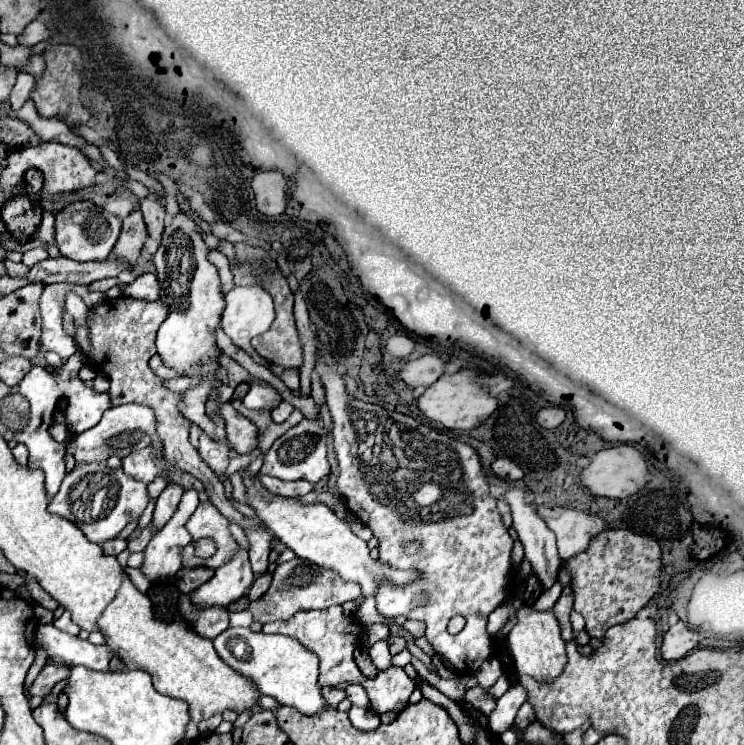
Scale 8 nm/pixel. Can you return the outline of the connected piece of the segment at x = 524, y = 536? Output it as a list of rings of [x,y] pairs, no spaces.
[[[515,482],[511,484],[509,492],[505,494],[505,500],[507,504],[511,506],[511,512],[513,512],[513,528],[517,532],[517,540],[523,544],[525,548],[525,560],[531,564],[533,568],[533,574],[537,576],[537,580],[541,582],[543,590],[549,590],[555,582],[557,582],[557,574],[561,570],[561,564],[563,560],[559,558],[557,554],[557,544],[555,544],[555,534],[547,528],[547,524],[539,518],[539,514],[525,502],[525,494],[527,490],[517,486]]]

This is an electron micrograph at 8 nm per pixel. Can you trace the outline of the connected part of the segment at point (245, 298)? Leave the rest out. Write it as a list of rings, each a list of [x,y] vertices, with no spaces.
[[[237,286],[225,296],[227,308],[223,312],[223,332],[239,348],[251,348],[249,340],[269,330],[275,318],[271,296],[257,286]]]

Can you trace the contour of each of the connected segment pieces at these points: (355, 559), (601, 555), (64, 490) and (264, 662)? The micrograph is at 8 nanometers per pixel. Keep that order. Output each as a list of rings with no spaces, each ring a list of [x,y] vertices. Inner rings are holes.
[[[247,468],[241,470],[241,478],[243,478],[243,484],[245,484],[245,492],[247,492],[247,506],[251,506],[255,510],[257,518],[273,532],[275,538],[279,538],[299,558],[305,558],[305,560],[309,560],[309,562],[313,562],[321,568],[331,568],[347,582],[361,584],[365,596],[375,594],[375,590],[377,590],[375,576],[387,576],[395,584],[407,584],[415,578],[413,570],[399,572],[399,570],[389,568],[387,564],[381,564],[379,560],[373,560],[369,556],[367,542],[357,538],[351,532],[349,524],[345,520],[337,518],[337,514],[333,510],[329,510],[329,506],[325,506],[325,504],[303,504],[301,500],[295,500],[295,498],[275,496],[275,494],[267,492],[265,488],[261,488],[259,482],[257,482],[257,474],[251,476],[247,472]]]
[[[605,530],[589,542],[587,550],[565,560],[575,596],[573,608],[585,618],[585,630],[591,638],[601,640],[611,626],[631,620],[659,588],[661,548],[649,538],[631,530]]]
[[[83,464],[65,474],[61,490],[49,504],[49,512],[61,514],[79,526],[91,542],[103,544],[115,538],[131,520],[139,518],[147,502],[147,484],[125,476],[123,470],[111,470],[105,464]]]
[[[227,628],[213,638],[217,654],[225,664],[257,682],[257,688],[265,696],[273,696],[283,706],[293,706],[303,714],[317,714],[327,706],[317,684],[319,660],[313,652],[305,650],[297,640],[281,634],[253,632],[251,628]]]

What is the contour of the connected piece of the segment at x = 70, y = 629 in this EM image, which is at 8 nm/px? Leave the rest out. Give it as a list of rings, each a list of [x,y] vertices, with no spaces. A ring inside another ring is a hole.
[[[63,612],[63,616],[53,622],[53,626],[59,628],[59,630],[63,630],[63,632],[67,632],[67,634],[73,634],[73,636],[77,636],[81,632],[81,628],[75,626],[75,622],[71,620],[71,614],[69,612]]]

